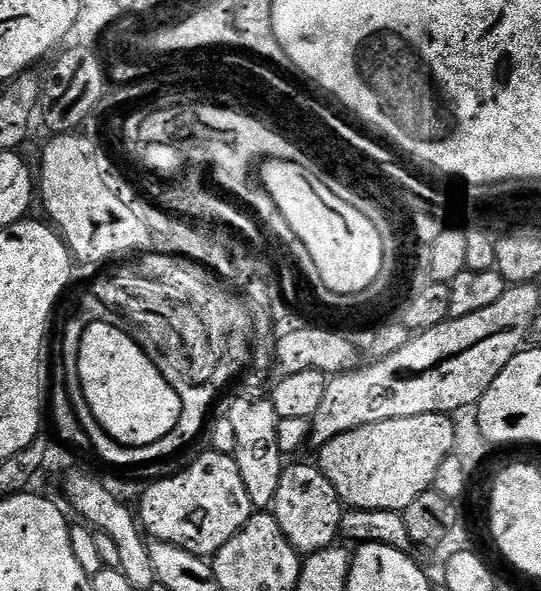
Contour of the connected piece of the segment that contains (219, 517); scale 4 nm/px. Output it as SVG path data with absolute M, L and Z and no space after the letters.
M210 450L206 452L204 456L200 456L186 472L180 472L178 476L172 476L166 480L152 481L146 488L149 489L141 496L141 512L139 508L139 523L142 529L144 529L153 540L161 540L165 544L174 544L202 558L212 558L216 556L217 551L227 542L231 542L233 535L249 521L249 517L252 516L255 511L251 498L247 498L247 486L243 486L243 477L239 475L239 466L234 462L232 455L224 452L214 452Z

